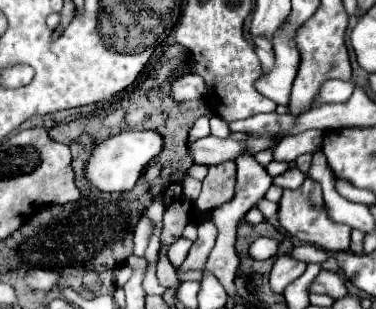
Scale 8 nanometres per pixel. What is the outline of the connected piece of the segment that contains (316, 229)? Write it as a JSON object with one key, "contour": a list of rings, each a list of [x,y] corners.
{"contour":[[[306,178],[304,184],[296,190],[284,190],[278,216],[280,216],[282,228],[286,228],[292,236],[296,236],[304,244],[312,244],[328,252],[350,248],[350,228],[344,224],[330,222],[324,208],[324,200],[322,200],[322,188],[312,178]]]}

